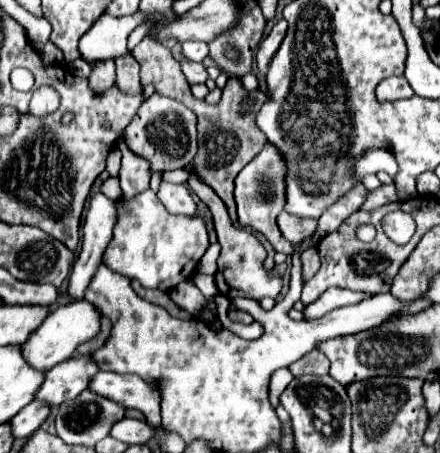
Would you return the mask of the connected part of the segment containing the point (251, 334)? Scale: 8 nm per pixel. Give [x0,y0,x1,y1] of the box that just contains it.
[220,312,262,340]

